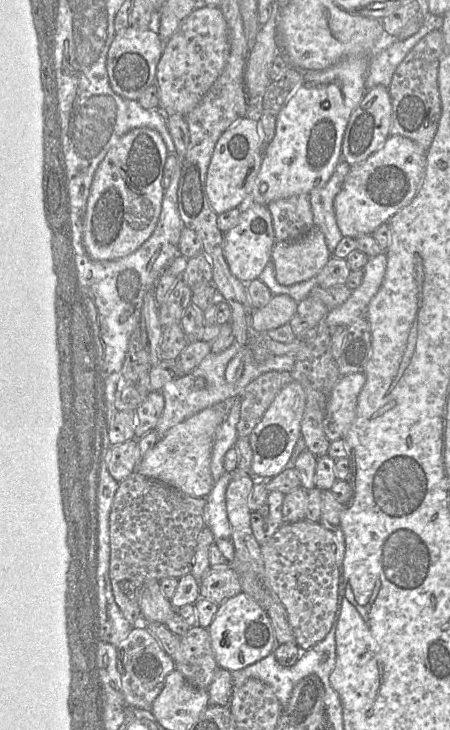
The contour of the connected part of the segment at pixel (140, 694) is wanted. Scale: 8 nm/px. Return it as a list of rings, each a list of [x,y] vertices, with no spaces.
[[[144,623],[133,625],[129,635],[116,646],[116,650],[117,667],[125,699],[134,707],[151,710],[168,674],[176,669],[173,658],[165,652]]]

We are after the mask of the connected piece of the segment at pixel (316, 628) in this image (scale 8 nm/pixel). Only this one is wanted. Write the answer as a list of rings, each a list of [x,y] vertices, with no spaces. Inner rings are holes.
[[[307,519],[283,523],[261,546],[261,552],[265,586],[285,608],[296,643],[306,651],[327,636],[337,610],[342,573],[336,557],[334,532],[320,522]]]

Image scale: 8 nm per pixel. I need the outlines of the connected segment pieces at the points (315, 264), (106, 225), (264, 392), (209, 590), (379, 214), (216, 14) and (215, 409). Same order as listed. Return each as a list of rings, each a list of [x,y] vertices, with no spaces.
[[[314,226],[296,240],[275,241],[271,261],[277,282],[291,286],[316,277],[331,257],[325,236]]]
[[[136,128],[124,134],[99,165],[87,201],[84,241],[87,252],[96,260],[116,260],[135,252],[154,232],[162,209],[165,189],[163,172],[168,157],[160,134],[150,128]]]
[[[277,371],[266,372],[247,385],[239,398],[241,409],[237,423],[238,438],[248,437],[252,433],[279,390]]]
[[[232,565],[210,568],[199,581],[200,597],[220,605],[242,592],[240,581]]]
[[[390,135],[365,161],[351,166],[340,192],[334,199],[337,226],[343,237],[372,235],[417,194],[426,170],[427,153],[411,139]]]
[[[219,7],[195,8],[177,31],[164,42],[154,86],[159,110],[166,116],[187,115],[195,108],[223,71],[229,57],[229,29]]]
[[[229,398],[205,408],[172,427],[141,457],[136,472],[190,496],[208,496],[215,483],[211,470],[214,436],[236,399]]]

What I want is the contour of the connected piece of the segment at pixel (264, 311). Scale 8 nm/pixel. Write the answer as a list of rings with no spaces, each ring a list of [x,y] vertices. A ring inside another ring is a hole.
[[[273,295],[270,302],[254,311],[251,324],[254,334],[263,334],[289,324],[296,313],[298,302],[288,295]]]

